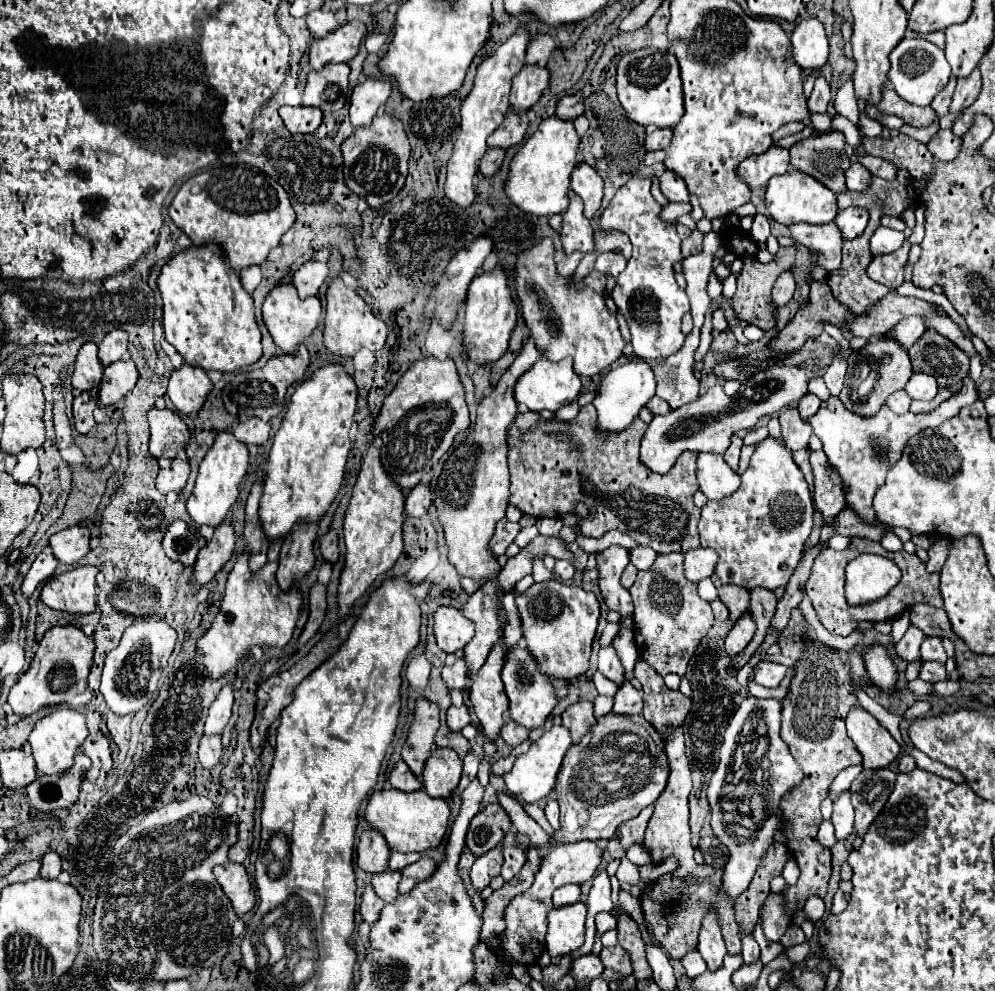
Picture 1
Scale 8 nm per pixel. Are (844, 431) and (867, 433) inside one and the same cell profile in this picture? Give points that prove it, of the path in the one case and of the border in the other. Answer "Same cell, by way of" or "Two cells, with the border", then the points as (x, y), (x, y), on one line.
Same cell, by way of (856, 435)

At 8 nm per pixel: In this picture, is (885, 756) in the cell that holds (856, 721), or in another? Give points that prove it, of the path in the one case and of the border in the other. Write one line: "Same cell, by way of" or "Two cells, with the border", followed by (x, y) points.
Same cell, by way of (879, 748), (885, 755)

